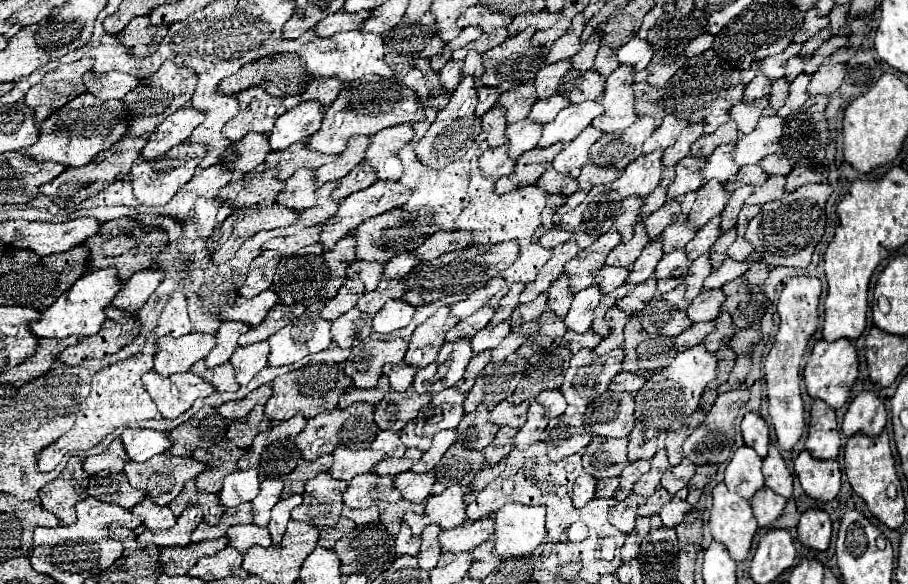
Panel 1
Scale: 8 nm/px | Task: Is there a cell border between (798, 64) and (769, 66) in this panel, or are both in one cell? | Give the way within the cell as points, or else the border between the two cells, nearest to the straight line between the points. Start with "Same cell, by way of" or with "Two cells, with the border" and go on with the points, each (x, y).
Two cells, with the border (785, 78), (785, 64), (788, 62), (788, 59), (791, 59), (795, 56), (799, 56)

